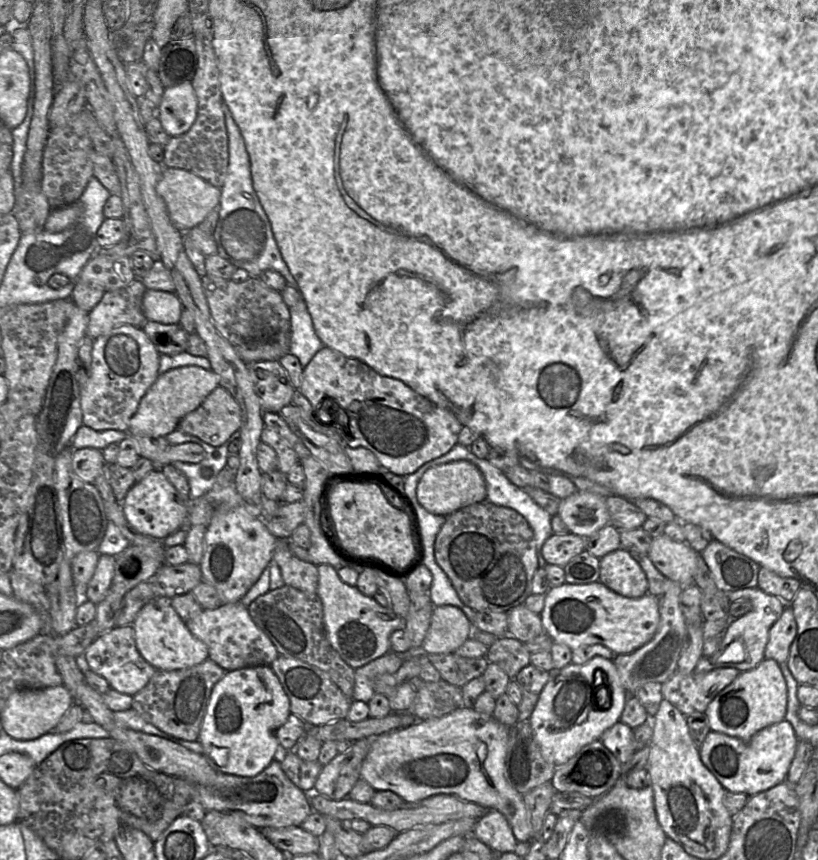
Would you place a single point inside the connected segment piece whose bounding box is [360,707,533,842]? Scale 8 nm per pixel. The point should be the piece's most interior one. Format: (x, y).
(462, 754)

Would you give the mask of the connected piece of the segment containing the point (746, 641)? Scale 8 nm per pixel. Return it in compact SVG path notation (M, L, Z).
M745 588L725 592L731 602L740 599L747 599L751 602L751 610L737 619L731 619L723 632L723 638L717 650L711 656L702 656L694 672L710 672L718 667L733 667L740 672L749 671L755 668L764 660L764 652L769 639L771 626L782 615L787 603L779 597L767 594L760 588Z

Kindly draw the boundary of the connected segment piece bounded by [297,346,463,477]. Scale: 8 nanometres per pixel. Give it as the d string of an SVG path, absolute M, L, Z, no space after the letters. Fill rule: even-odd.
M328 346L321 348L303 368L302 383L297 390L311 403L312 415L319 424L337 431L347 446L370 450L383 470L403 477L450 451L457 444L463 427L451 411L417 393L402 380L380 375L361 360L347 357Z

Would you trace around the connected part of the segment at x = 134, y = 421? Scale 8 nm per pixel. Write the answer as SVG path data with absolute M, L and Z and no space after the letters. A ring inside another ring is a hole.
M198 366L179 367L159 375L142 397L129 423L129 435L165 437L177 429L180 420L197 409L205 398L219 386L218 376Z

